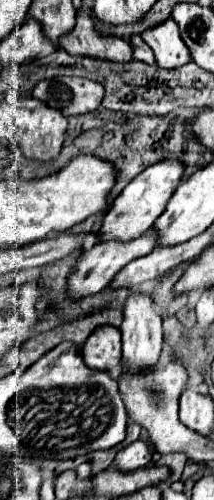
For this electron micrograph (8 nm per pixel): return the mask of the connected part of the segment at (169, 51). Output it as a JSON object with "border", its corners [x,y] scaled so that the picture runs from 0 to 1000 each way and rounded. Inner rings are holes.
{"border":[[[776,38],[776,46],[738,46],[738,54],[701,54],[664,66],[664,78],[720,98],[729,130],[766,138],[822,138],[888,122],[879,94],[860,90],[832,50],[813,38]]]}

